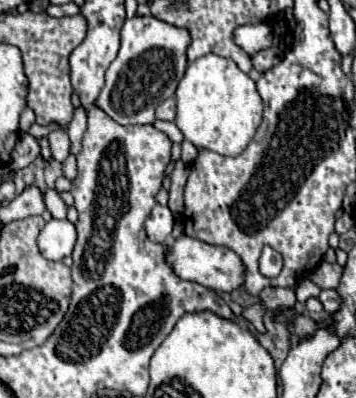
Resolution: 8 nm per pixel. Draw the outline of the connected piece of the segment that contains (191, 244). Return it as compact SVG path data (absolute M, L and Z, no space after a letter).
M181 236L173 240L173 244L165 246L167 248L167 262L173 266L175 274L183 280L197 282L205 288L211 288L215 292L233 292L243 286L245 282L245 264L243 260L229 248L225 246L211 246L207 242Z

